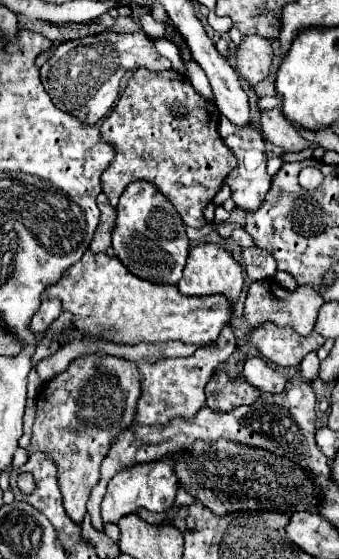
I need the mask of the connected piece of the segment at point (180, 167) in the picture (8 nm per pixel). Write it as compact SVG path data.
M144 67L136 69L124 93L120 95L112 111L102 121L104 141L116 147L116 157L102 175L102 191L108 195L110 203L114 207L118 205L118 199L128 183L136 179L152 181L164 195L168 195L168 199L174 203L176 211L182 215L182 221L188 227L194 227L194 229L204 227L208 223L202 215L204 207L214 199L214 195L224 185L224 179L238 165L234 153L228 151L228 147L220 139L218 121L220 121L220 111L216 109L216 105L206 101L200 93L196 93L190 79L184 77L182 73L176 73L176 71L156 73Z

